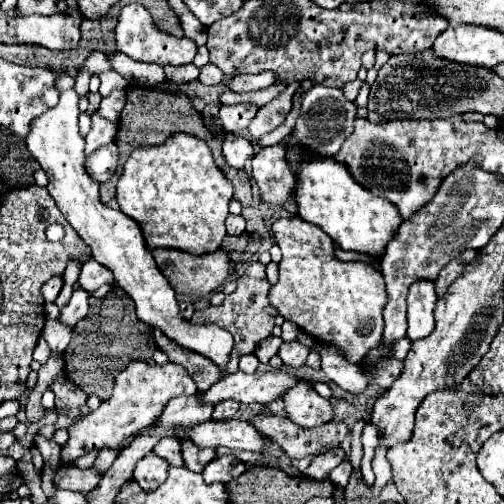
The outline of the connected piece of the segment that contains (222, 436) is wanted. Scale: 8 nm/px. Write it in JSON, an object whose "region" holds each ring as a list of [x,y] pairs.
{"region":[[[229,418],[229,420],[209,420],[205,424],[193,426],[187,436],[181,436],[187,440],[193,440],[197,446],[227,446],[233,450],[249,450],[261,454],[267,448],[265,438],[249,426],[245,420]]]}

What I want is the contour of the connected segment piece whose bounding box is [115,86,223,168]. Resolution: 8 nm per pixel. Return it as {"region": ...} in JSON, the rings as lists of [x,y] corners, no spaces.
{"region":[[[129,86],[127,88],[127,104],[121,112],[121,124],[119,124],[119,132],[117,132],[117,138],[115,138],[115,142],[119,146],[119,152],[121,152],[119,168],[123,166],[123,162],[127,160],[127,156],[135,148],[163,144],[175,132],[187,132],[187,134],[193,134],[197,138],[203,138],[205,142],[209,142],[213,146],[215,152],[223,144],[223,134],[219,138],[215,134],[211,134],[211,130],[205,126],[203,116],[191,106],[187,96],[171,94],[171,92],[163,92],[163,90],[155,90],[155,88]]]}

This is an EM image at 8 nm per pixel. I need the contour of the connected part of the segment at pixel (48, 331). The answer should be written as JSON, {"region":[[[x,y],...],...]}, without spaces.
{"region":[[[61,320],[59,322],[45,322],[41,336],[47,340],[51,352],[63,354],[67,344],[69,344],[69,340],[71,340],[71,336],[73,336],[73,326],[65,324]]]}

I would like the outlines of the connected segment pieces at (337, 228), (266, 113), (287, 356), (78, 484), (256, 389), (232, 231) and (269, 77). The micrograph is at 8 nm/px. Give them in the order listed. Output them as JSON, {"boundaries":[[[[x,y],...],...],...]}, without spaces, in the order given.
{"boundaries":[[[[299,144],[285,146],[285,156],[287,166],[297,178],[295,200],[299,206],[299,216],[319,226],[333,238],[335,244],[339,244],[339,248],[367,252],[375,258],[381,258],[387,242],[403,220],[397,206],[389,204],[385,198],[373,196],[367,188],[361,188],[361,184],[349,176],[349,168],[345,168],[345,164],[337,162],[333,156],[309,156],[309,152],[305,152],[305,148]]],[[[291,82],[273,102],[269,102],[257,110],[257,116],[249,124],[249,132],[251,132],[253,140],[261,138],[263,134],[267,134],[267,132],[275,130],[279,124],[283,124],[285,116],[291,110],[291,98],[299,86],[301,86],[301,82]]],[[[283,342],[283,346],[279,348],[277,356],[291,368],[303,368],[305,360],[309,356],[311,348],[299,344],[299,342]]],[[[65,466],[59,468],[59,480],[55,480],[57,490],[77,490],[77,492],[89,492],[99,484],[101,474],[93,468],[81,470],[77,466]]],[[[275,370],[267,374],[237,372],[237,374],[229,374],[221,378],[209,390],[199,392],[199,400],[209,402],[209,404],[219,404],[231,398],[243,404],[251,404],[251,402],[267,404],[275,400],[277,396],[283,396],[283,392],[293,386],[295,378],[297,376],[287,370]]],[[[229,214],[227,216],[227,234],[229,236],[239,236],[243,232],[245,232],[245,218],[241,214],[239,216]]],[[[259,72],[259,74],[239,74],[235,76],[233,80],[229,80],[229,88],[233,92],[251,92],[251,90],[261,90],[261,88],[267,88],[275,82],[275,72]]]]}

